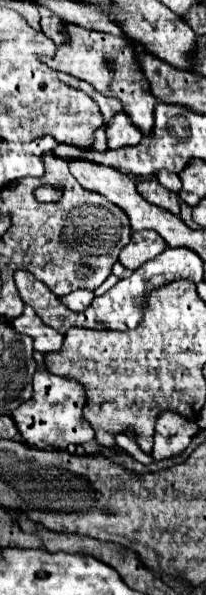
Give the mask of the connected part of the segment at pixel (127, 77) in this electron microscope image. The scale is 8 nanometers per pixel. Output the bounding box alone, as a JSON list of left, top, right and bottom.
[39,25,157,135]

